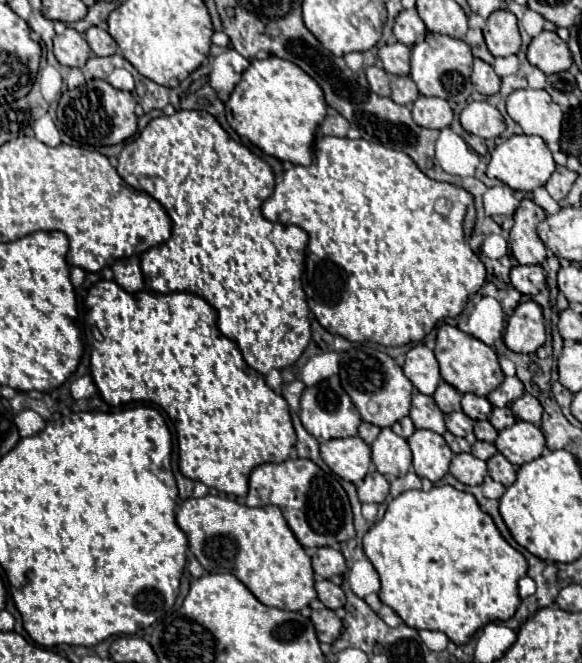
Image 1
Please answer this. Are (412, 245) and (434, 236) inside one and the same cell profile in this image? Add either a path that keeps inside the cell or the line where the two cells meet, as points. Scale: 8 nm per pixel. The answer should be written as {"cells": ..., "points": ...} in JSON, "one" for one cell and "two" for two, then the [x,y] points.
{"cells":"one","points":[[407,236],[424,227]]}

